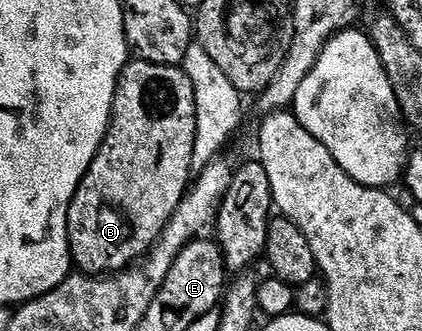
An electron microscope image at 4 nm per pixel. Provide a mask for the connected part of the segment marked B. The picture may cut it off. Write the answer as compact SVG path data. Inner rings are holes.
M132 58L119 75L111 106L111 123L103 144L97 149L93 165L89 165L69 205L67 236L71 261L82 274L102 277L123 271L151 250L192 182L191 162L196 137L197 101L193 81L189 81L182 66L166 67Z

